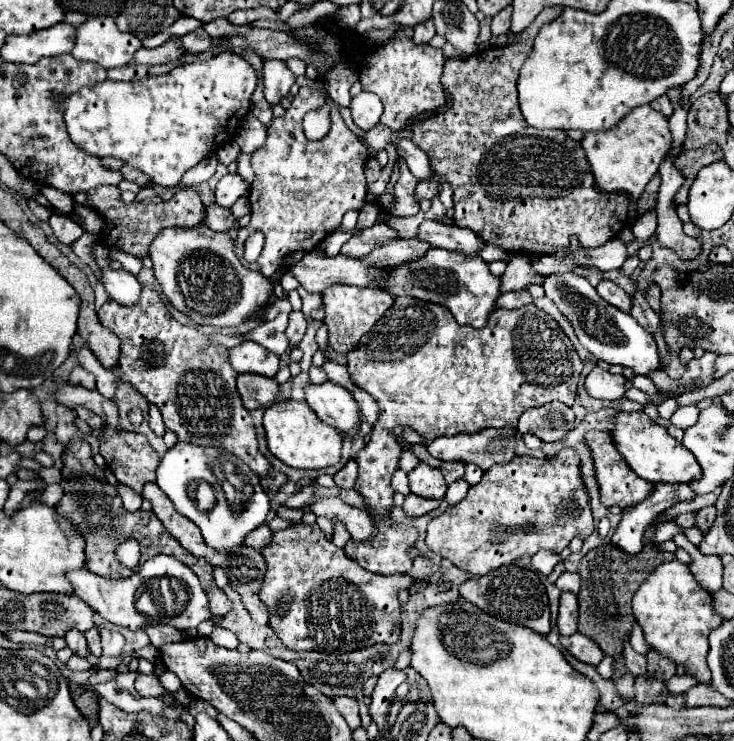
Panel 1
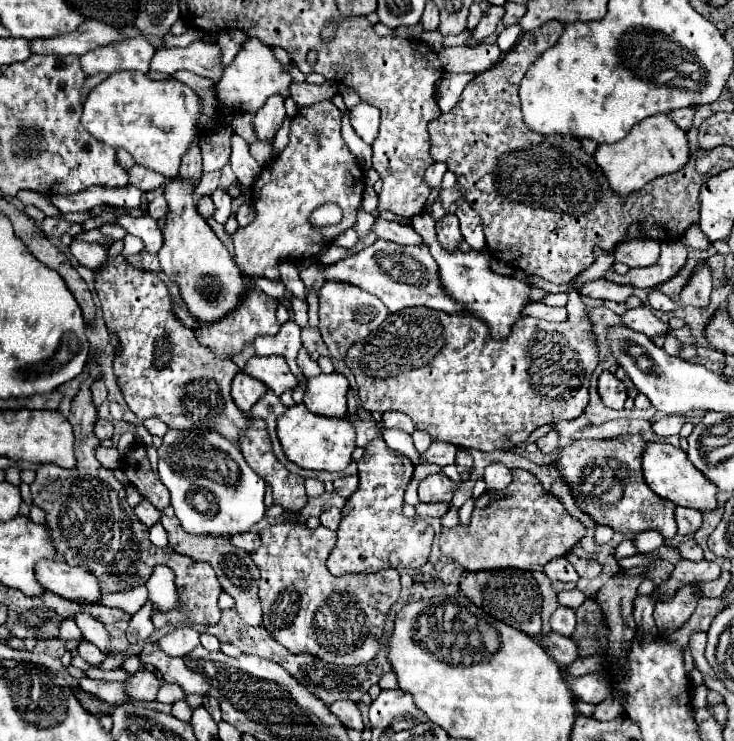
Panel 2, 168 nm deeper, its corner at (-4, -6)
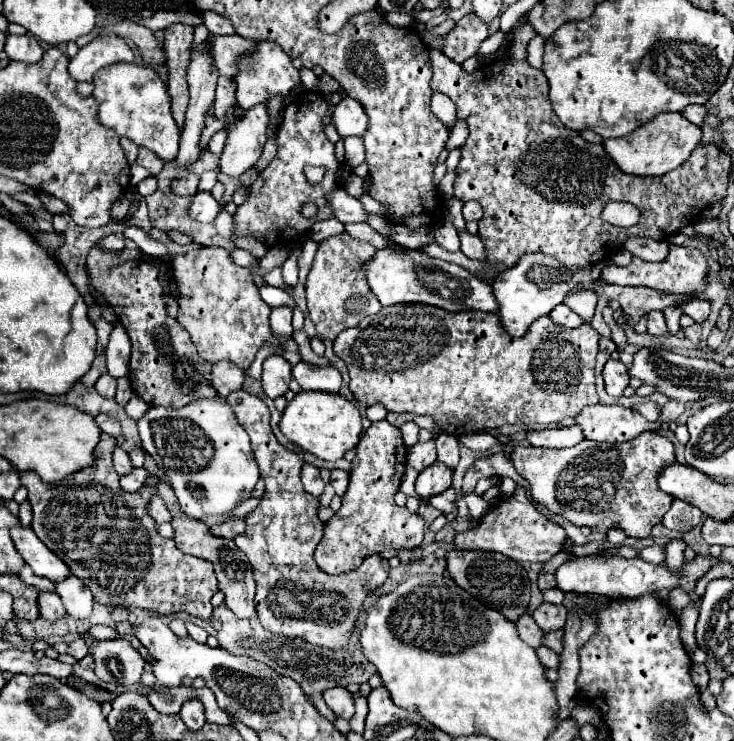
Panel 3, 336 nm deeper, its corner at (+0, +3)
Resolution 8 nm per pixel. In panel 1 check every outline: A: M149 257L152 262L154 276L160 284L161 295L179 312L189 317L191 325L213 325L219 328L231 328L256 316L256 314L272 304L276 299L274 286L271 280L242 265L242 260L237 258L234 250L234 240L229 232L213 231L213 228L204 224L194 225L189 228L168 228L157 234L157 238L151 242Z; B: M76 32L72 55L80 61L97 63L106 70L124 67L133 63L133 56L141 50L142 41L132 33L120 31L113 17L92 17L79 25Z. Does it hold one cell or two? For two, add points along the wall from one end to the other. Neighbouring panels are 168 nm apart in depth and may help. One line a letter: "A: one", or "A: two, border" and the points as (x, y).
A: one
B: one

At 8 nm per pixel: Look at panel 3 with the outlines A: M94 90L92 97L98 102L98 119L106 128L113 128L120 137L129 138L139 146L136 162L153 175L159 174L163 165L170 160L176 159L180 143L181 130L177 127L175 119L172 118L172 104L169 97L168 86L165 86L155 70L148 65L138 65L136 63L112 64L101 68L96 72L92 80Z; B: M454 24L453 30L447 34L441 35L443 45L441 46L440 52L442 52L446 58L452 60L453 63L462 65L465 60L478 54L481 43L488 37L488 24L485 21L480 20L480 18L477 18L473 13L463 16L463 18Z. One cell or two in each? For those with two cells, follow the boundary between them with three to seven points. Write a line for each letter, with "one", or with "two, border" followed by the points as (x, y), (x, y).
A: two, border (140, 147), (144, 146), (154, 151), (165, 163)
B: one

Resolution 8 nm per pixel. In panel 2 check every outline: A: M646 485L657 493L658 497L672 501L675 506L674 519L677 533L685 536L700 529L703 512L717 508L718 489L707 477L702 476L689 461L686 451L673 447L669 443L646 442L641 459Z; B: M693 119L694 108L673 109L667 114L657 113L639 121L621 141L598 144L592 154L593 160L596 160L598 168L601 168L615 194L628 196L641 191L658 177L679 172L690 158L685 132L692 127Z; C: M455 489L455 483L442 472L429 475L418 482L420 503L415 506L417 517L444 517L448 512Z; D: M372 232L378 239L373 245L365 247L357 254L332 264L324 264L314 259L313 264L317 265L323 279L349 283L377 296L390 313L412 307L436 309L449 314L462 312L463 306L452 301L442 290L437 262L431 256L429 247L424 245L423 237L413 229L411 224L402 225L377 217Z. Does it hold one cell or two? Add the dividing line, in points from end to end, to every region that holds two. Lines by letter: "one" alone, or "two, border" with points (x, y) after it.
A: two, border (676, 505), (698, 508), (702, 512)
B: two, border (665, 114), (676, 124), (686, 131)
C: two, border (420, 502), (443, 501), (449, 503)
D: two, border (378, 239), (385, 238), (396, 244), (423, 245)

